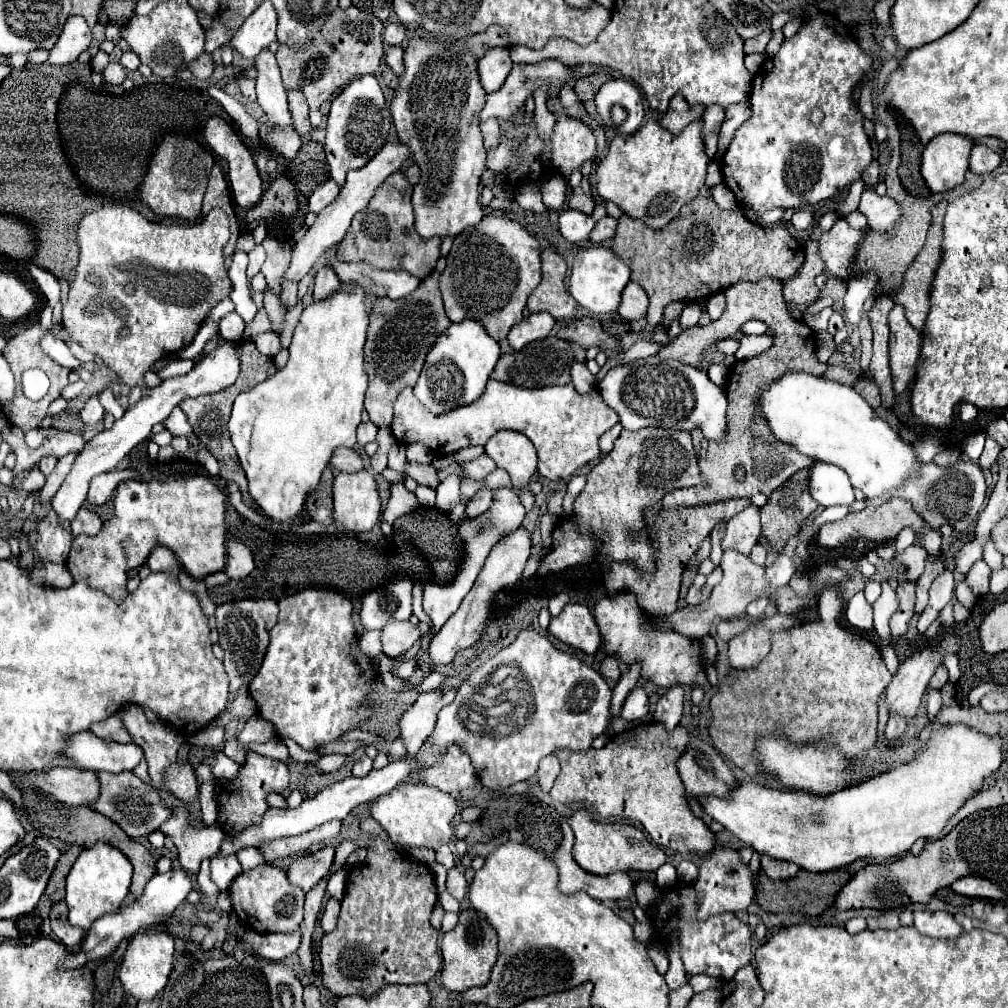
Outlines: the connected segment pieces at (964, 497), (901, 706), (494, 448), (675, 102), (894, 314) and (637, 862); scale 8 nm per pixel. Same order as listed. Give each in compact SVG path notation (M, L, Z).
M960 458L956 464L946 466L946 468L930 462L930 464L922 464L922 476L918 480L914 480L914 484L906 484L906 488L902 488L898 492L898 496L902 496L904 500L910 500L910 504L918 516L924 514L924 508L936 510L946 518L946 522L952 526L954 532L968 534L972 530L974 522L978 520L980 508L984 504L986 484L984 484L982 470L970 460Z
M948 634L946 638L940 640L940 644L930 644L926 650L910 656L906 662L900 664L898 668L898 674L892 678L892 682L888 684L886 688L886 706L888 706L888 716L896 714L900 718L904 718L906 722L916 718L920 706L922 706L922 698L926 694L926 688L928 688L928 682L932 678L932 674L936 672L936 668L942 664L944 660L944 654L946 652L956 652L958 650L958 638Z
M502 430L496 432L484 448L486 454L496 462L496 466L510 474L514 490L528 486L530 478L536 474L536 452L526 436Z
M682 94L674 96L670 100L670 106L668 106L668 112L664 114L664 118L660 120L660 124L670 130L672 134L678 134L682 132L690 122L694 120L700 120L704 114L704 106L702 104L696 104L696 106L690 106Z
M894 306L888 316L890 326L890 370L894 392L900 394L914 378L914 364L920 354L920 332L910 328L904 318L904 308Z
M576 810L570 816L570 826L574 832L574 860L580 864L582 870L606 876L612 872L628 872L628 870L640 870L640 872L656 872L662 864L666 864L666 854L656 844L652 846L646 836L628 824L608 824L608 822L596 822L592 818L590 810Z

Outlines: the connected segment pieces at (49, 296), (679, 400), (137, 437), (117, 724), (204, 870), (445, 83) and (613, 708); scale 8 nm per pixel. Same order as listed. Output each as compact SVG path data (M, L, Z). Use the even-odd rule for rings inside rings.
M30 264L30 274L36 280L42 294L46 296L48 306L54 308L60 302L60 284L58 284L58 280L50 272L46 272L46 270L42 270L42 268L34 266L34 264Z
M658 354L650 358L636 360L632 364L624 364L618 368L612 368L600 382L598 382L598 392L606 406L618 412L620 424L626 430L642 430L642 428L668 428L668 430L694 430L700 428L702 434L708 440L720 440L724 436L726 428L726 392L716 386L704 368L694 368L686 366L678 360L662 360Z
M224 342L222 346L214 348L206 358L202 358L202 362L198 366L194 366L188 374L178 376L178 378L170 378L164 380L160 386L156 386L150 396L140 398L138 404L134 408L128 408L124 412L124 416L120 420L114 422L112 430L102 430L98 436L94 436L86 448L76 456L70 474L66 476L66 480L62 482L60 490L54 494L52 498L52 510L56 512L56 516L60 520L68 520L72 522L78 514L78 510L82 508L86 494L88 494L88 484L96 474L108 472L112 470L136 444L144 442L150 436L150 428L162 420L166 420L170 416L170 412L178 406L178 400L194 396L194 393L200 395L213 394L232 386L238 378L238 370L240 370L240 362L236 356L236 342Z
M114 714L108 720L102 720L98 724L92 724L90 728L98 738L106 738L106 740L114 740L114 742L122 742L122 744L132 744L132 736L128 734L128 730L124 728L122 720Z
M204 860L204 862L202 862L202 868L200 868L198 876L196 876L196 882L198 882L198 890L202 892L202 896L206 896L206 898L216 898L222 890L212 882L208 864L210 864L210 860Z
M424 36L408 42L404 50L404 74L398 76L390 114L398 140L410 148L412 160L420 168L412 206L416 232L424 240L434 236L454 238L468 226L476 226L484 216L478 202L478 182L486 160L478 128L478 112L484 102L486 92L478 76L478 58L470 48Z
M638 664L630 666L630 670L628 670L626 674L622 674L620 682L618 682L618 684L614 686L614 690L612 690L612 702L610 702L610 720L618 718L620 708L622 708L622 704L624 704L626 696L628 696L628 694L630 694L630 692L636 688L638 680L640 680L640 666L638 666Z

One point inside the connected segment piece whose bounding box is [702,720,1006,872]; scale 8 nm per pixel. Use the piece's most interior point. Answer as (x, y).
(881, 818)

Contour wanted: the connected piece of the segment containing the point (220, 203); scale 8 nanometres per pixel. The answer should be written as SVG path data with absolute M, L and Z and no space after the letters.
M218 162L214 164L210 180L208 180L208 188L206 188L206 194L204 194L204 204L202 204L202 216L206 216L212 208L222 208L226 212L228 220L230 220L232 236L224 246L224 256L230 258L234 254L234 244L236 244L236 240L240 236L240 230L238 230L236 216L234 216L232 200L230 200L230 194L228 194L228 186L226 186L226 180L224 180L224 174L222 174Z

